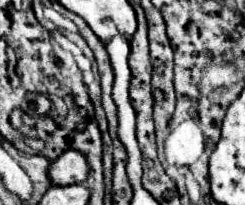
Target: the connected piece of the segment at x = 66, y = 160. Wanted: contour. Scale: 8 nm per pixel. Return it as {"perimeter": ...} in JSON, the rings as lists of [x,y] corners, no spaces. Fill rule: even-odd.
{"perimeter":[[[67,150],[61,154],[61,158],[53,160],[47,176],[55,186],[69,186],[69,184],[79,184],[87,178],[89,166],[87,160],[81,152],[77,150]]]}

